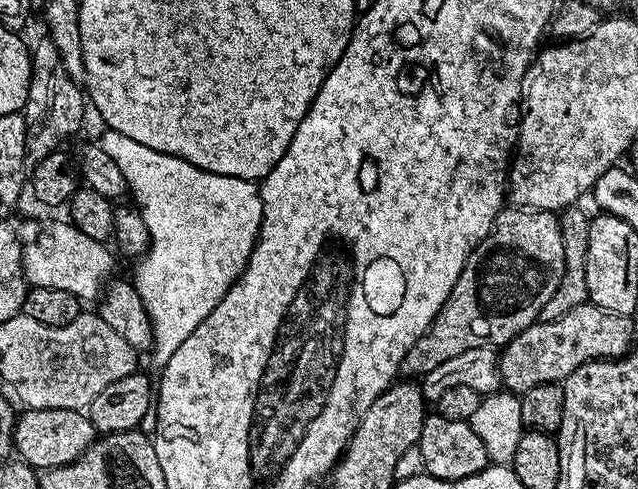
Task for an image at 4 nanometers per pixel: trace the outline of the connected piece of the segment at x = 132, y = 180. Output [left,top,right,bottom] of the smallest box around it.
[99,128,263,372]

